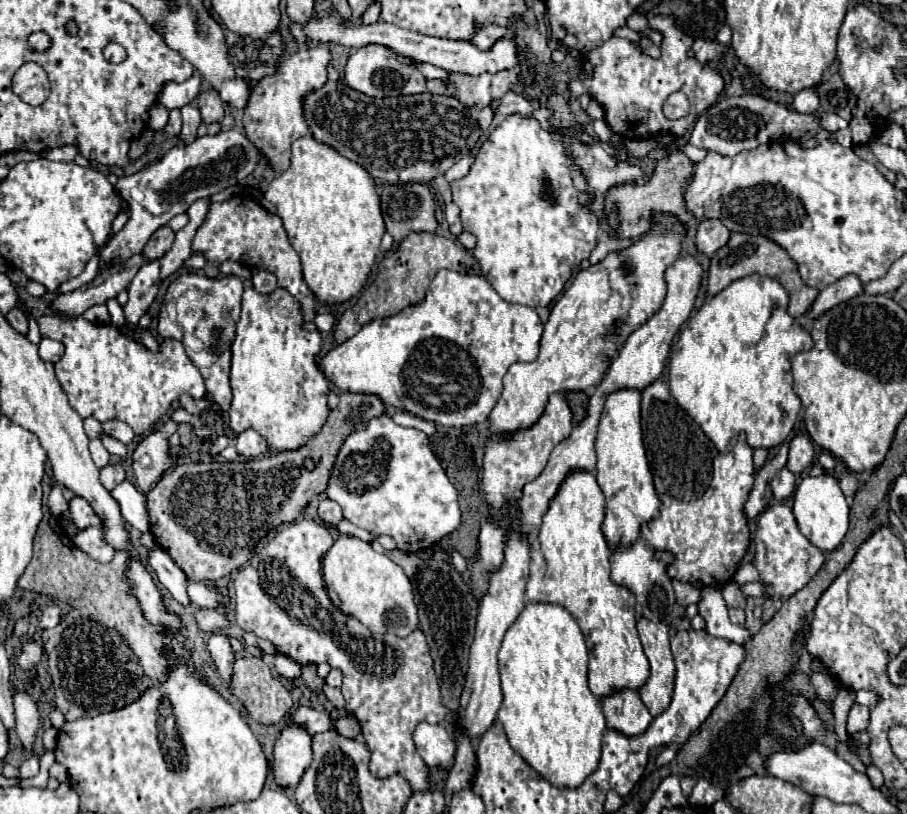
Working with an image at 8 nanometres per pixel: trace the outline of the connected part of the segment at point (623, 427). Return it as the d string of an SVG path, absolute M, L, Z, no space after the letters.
M618 390L608 394L600 416L596 454L596 480L606 498L606 518L602 532L610 548L626 548L638 540L640 526L660 514L660 498L654 492L654 482L642 442L638 390Z

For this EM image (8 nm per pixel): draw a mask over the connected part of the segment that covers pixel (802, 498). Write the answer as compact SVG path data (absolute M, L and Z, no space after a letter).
M832 474L808 476L796 488L794 494L796 522L800 526L800 532L804 532L804 536L808 536L808 540L812 540L812 544L816 544L820 550L830 552L842 542L842 538L848 532L848 522L850 522L848 514L850 514L850 506L838 486L838 480Z

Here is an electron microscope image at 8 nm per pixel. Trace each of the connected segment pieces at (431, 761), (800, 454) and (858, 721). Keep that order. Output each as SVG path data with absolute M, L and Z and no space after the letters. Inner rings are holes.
M428 722L418 724L418 728L414 730L414 742L418 754L430 768L450 770L454 766L456 742L444 726Z
M794 436L790 440L790 454L786 468L794 474L800 474L802 470L810 468L814 464L814 446L806 436Z
M854 704L848 712L848 734L854 734L858 730L866 730L868 726L868 708L866 706L860 706L860 704Z

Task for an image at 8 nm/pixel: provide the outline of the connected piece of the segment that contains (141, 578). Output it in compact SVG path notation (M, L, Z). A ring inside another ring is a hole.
M134 554L128 556L128 566L126 566L126 580L130 586L130 594L138 600L138 606L142 610L142 616L146 622L150 622L156 628L164 628L162 632L166 636L172 636L180 644L186 644L186 636L182 634L182 620L178 614L170 612L164 602L162 594L154 584L152 574L144 566L142 560L138 560Z

